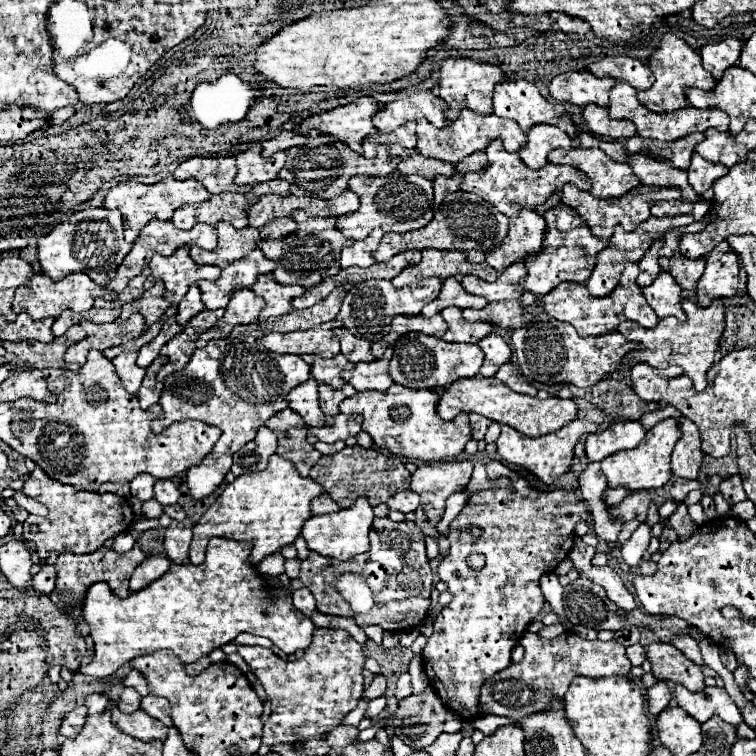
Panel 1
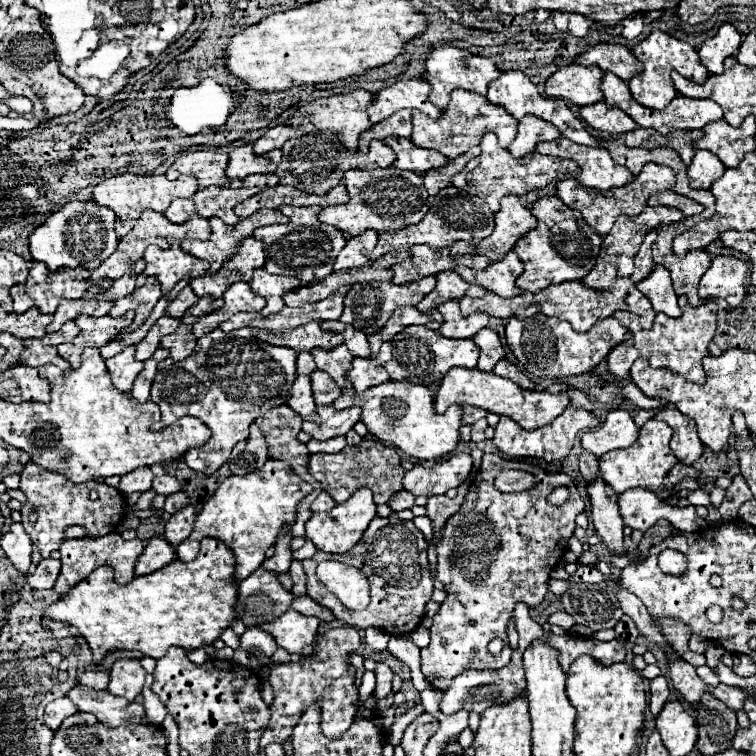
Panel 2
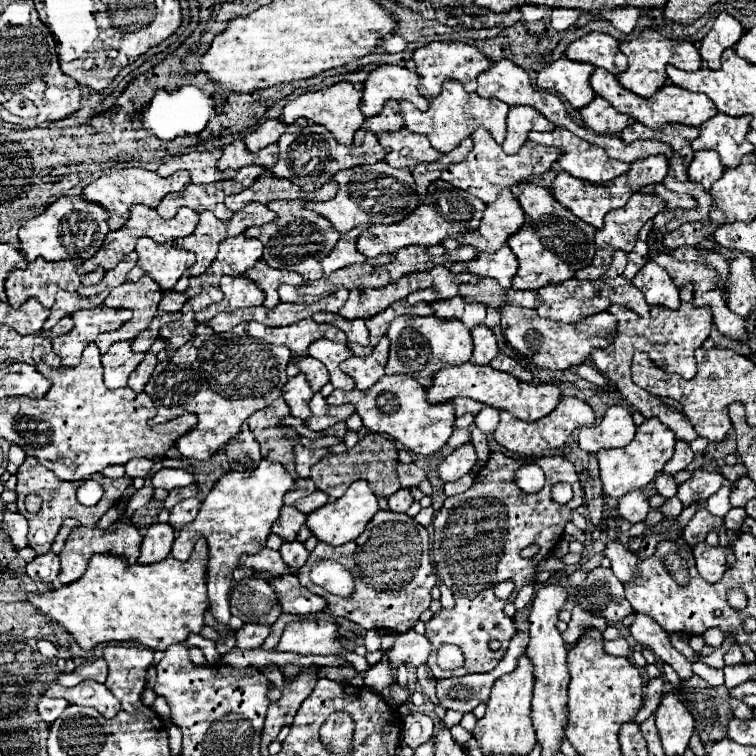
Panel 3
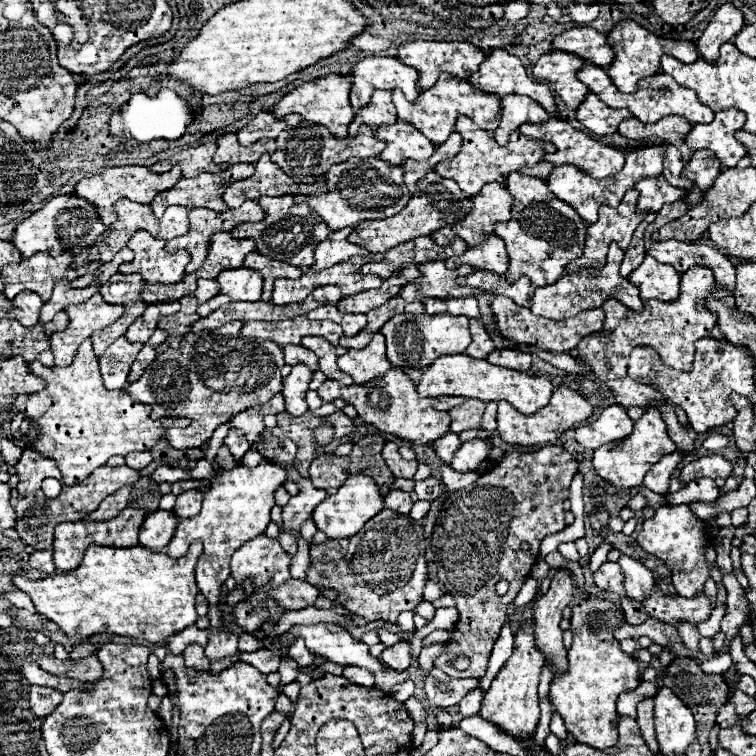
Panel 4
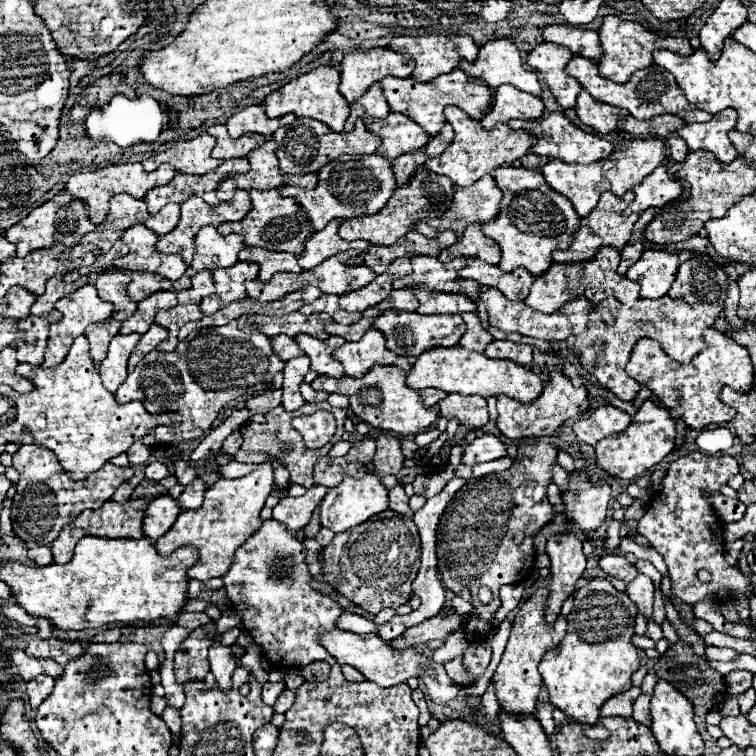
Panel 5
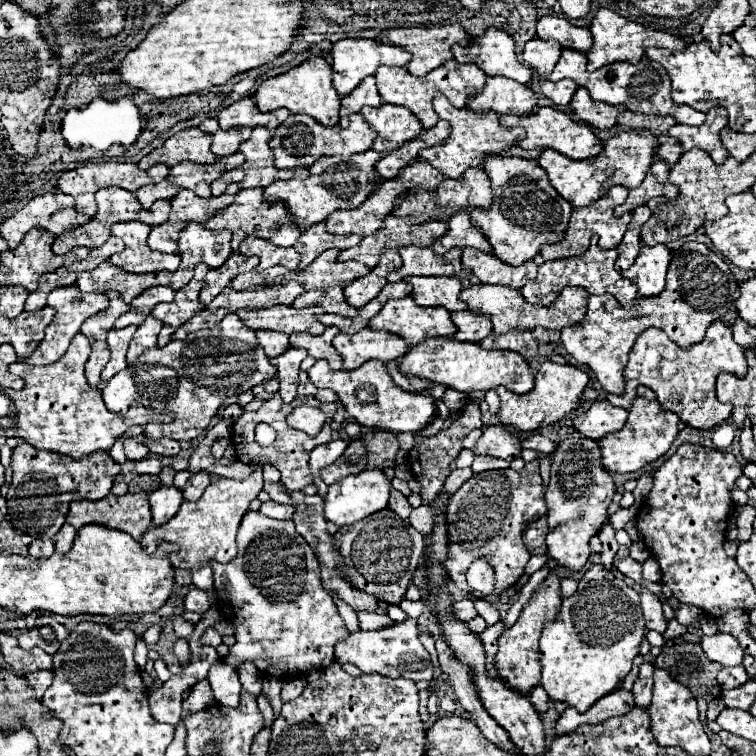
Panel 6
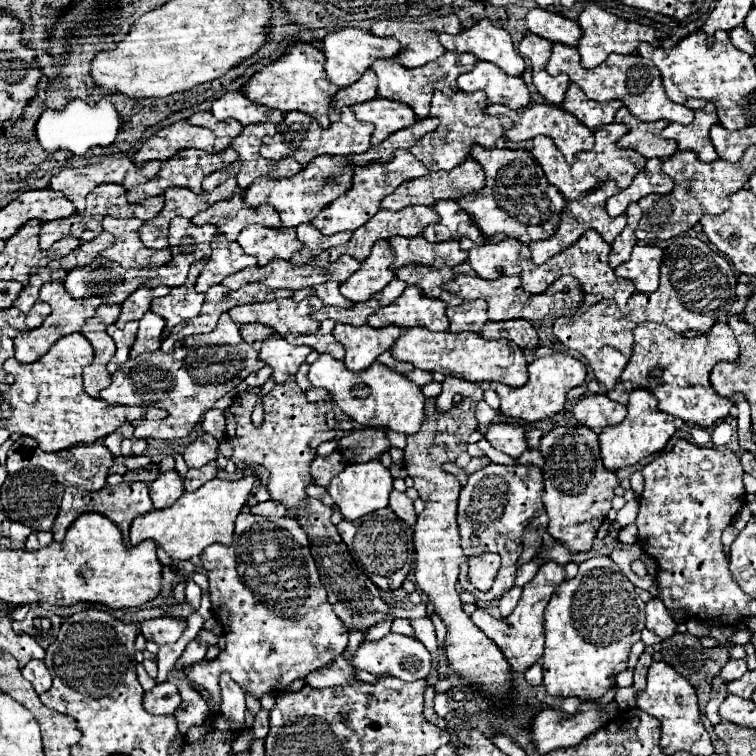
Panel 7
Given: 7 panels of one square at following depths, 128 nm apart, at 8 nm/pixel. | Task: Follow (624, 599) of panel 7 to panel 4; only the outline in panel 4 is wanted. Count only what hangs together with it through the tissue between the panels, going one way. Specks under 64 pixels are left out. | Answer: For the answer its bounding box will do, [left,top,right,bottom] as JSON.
[550,596,640,748]

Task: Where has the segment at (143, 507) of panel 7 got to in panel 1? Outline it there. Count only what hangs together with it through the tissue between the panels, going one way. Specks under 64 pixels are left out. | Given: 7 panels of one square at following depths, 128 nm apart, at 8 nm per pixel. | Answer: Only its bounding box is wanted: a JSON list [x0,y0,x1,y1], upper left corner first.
[52,546,146,636]

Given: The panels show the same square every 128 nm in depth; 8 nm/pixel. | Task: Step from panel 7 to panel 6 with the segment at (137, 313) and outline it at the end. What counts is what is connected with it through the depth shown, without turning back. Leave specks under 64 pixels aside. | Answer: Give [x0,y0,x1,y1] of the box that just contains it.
[116,286,174,328]

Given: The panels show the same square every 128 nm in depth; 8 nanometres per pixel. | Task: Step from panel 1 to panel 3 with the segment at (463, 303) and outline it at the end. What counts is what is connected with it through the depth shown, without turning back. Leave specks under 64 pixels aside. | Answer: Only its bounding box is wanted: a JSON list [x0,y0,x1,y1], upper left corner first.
[406,266,478,304]

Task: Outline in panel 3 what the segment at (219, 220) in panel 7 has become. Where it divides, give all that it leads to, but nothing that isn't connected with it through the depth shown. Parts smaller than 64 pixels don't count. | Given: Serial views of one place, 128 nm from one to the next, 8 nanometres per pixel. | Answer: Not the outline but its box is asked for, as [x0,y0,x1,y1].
[244,200,342,282]

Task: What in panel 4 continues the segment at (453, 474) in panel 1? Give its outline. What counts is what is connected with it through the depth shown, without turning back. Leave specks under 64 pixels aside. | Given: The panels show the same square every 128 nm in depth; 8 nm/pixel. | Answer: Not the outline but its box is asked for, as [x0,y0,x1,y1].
[382,438,490,479]

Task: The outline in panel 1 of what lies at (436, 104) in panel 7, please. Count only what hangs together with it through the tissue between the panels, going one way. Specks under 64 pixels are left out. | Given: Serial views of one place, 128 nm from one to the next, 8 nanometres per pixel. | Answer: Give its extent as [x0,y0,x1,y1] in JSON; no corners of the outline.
[460,140,590,216]

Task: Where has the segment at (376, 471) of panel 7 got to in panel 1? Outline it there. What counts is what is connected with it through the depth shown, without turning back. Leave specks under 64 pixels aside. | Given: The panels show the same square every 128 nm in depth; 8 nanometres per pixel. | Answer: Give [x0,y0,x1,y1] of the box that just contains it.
[302,498,374,560]

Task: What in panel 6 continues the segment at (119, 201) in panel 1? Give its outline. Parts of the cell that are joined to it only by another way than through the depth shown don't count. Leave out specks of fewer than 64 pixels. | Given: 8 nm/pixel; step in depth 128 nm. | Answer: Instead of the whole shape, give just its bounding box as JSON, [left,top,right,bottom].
[58,162,168,216]

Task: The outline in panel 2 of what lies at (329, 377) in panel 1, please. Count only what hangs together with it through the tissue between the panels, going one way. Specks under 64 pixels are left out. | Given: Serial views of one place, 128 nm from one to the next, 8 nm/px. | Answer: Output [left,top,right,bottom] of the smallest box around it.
[310,344,352,388]

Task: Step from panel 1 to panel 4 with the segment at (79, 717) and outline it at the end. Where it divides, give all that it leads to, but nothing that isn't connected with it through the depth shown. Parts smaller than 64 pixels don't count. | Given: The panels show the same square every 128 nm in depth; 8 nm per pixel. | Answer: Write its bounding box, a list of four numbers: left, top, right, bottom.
[30,684,62,718]

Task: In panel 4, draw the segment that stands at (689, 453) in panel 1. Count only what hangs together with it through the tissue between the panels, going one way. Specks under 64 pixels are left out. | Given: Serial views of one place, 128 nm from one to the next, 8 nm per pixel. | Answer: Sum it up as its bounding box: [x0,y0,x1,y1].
[576,266,716,408]

